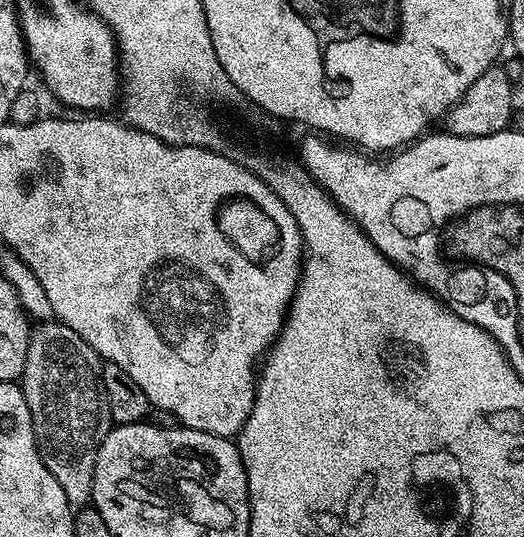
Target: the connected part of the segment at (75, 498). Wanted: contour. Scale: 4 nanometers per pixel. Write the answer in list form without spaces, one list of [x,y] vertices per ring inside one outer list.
[[[57,319],[39,323],[30,333],[28,358],[24,362],[20,387],[32,414],[34,436],[38,439],[38,452],[42,455],[44,466],[52,470],[52,478],[60,482],[71,506],[86,506],[91,503],[96,454],[100,450],[100,442],[104,442],[112,427],[110,403],[106,397],[106,388],[102,385],[102,366],[103,361],[96,350],[92,350],[92,346],[88,346],[88,342],[84,342],[84,338],[76,334],[76,330]]]

